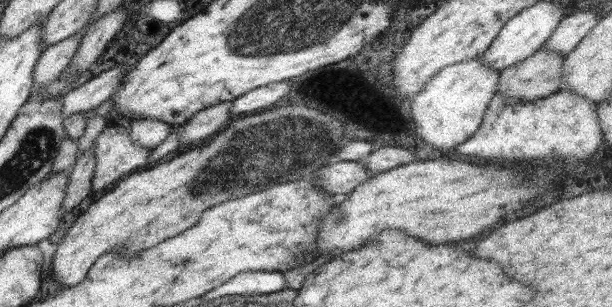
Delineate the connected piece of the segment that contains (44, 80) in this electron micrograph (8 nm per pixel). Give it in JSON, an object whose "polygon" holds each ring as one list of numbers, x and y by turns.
{"polygon":[[74,33,44,48,34,65,32,93,37,93,42,87,48,86,59,75,59,72,68,66,77,52,80,39,80,33]]}

